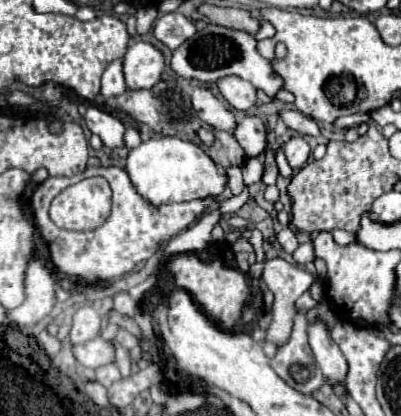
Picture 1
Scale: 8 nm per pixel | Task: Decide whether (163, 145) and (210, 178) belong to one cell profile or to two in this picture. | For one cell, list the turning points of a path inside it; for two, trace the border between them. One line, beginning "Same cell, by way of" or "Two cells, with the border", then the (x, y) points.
Same cell, by way of (190, 164)

